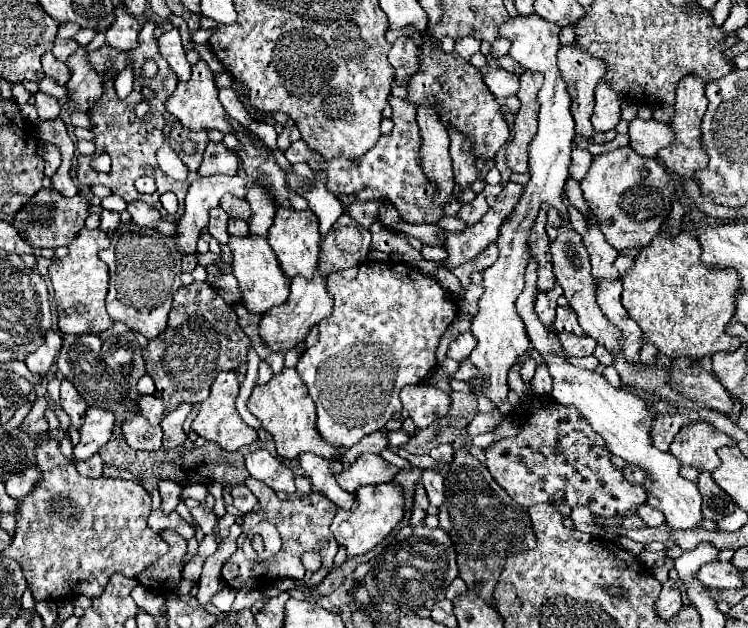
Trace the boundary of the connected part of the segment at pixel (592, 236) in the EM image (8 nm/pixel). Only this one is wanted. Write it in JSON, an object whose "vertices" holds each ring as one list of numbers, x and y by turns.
{"vertices":[[588,206,588,214,584,216,584,220,586,220,586,234,582,236,582,242,590,254,590,260,592,260,594,282,618,278,618,272,614,268,614,260,618,256,618,250,612,248,608,244,608,240,604,238,604,234,600,232,600,224,596,222,590,206]]}

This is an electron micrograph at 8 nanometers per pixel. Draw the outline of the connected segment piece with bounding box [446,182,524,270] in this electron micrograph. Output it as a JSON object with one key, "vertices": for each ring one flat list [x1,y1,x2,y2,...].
{"vertices":[[508,182,504,190,498,194,496,206,492,206,478,224,468,226,462,234,446,232,446,252,448,252,448,270,454,270,466,262,470,262,476,254,484,252,484,248,498,238,498,228,502,220,514,210,524,184]]}

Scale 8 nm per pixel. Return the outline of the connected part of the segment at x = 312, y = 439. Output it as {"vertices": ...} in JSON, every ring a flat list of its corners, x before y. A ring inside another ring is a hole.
{"vertices":[[284,368,280,374,274,374,268,384,254,386,248,398,248,410,262,422,262,428,272,434,276,442,276,452,282,458,290,460,298,458,298,454,302,452,312,452,330,460,344,452,344,448,324,444,324,440,316,432,316,406,308,394,304,380,294,368]]}

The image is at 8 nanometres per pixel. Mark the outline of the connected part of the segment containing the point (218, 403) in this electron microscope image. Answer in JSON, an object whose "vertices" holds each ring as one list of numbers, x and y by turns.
{"vertices":[[234,370,220,372,216,376,216,382,212,384,212,390,210,390,208,400,204,400,198,406,200,408,198,410,198,416,192,422,192,430,198,436,204,436,206,440,218,442,222,446,222,450,228,450,228,452,234,452,234,450,238,450,244,444,252,444,258,438,256,430,250,428,248,424,244,424,242,418,240,418,240,414,234,408,234,400,238,396,238,388,240,388,240,384,238,384,238,378,236,378,236,372]]}

